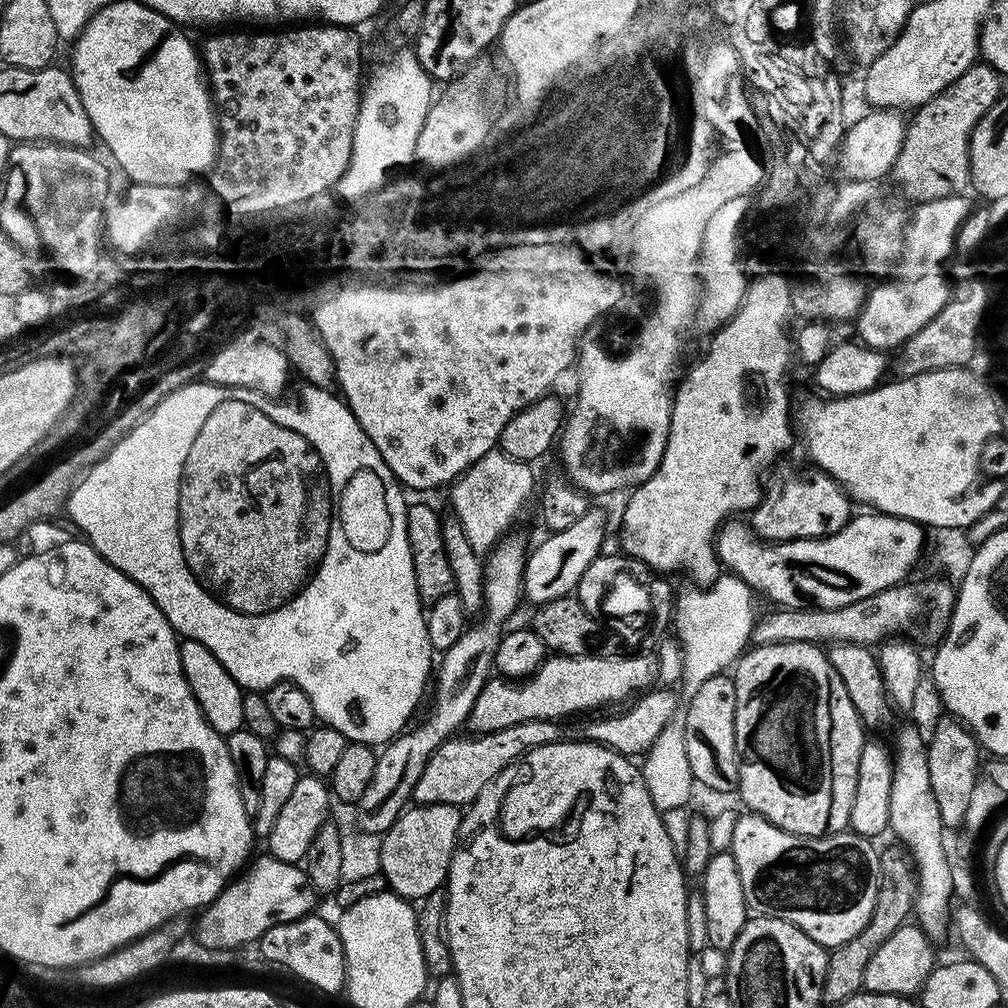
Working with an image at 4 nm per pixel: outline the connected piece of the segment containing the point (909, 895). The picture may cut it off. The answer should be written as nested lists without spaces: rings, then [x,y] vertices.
[[[896,848],[879,849],[880,855],[880,881],[877,886],[877,901],[874,902],[873,916],[869,924],[854,935],[844,945],[831,949],[826,966],[824,979],[824,994],[822,997],[825,1005],[839,1006],[843,1000],[855,996],[864,987],[866,965],[870,958],[874,958],[874,950],[894,934],[902,925],[909,923],[916,903],[916,877],[913,875],[914,865],[911,855],[907,851]]]

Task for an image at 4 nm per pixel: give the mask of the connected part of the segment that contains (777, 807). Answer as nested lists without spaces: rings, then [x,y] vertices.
[[[791,640],[785,644],[757,644],[749,647],[734,665],[736,681],[736,713],[734,714],[734,734],[736,735],[736,755],[740,758],[740,783],[738,797],[749,813],[756,813],[762,819],[769,820],[774,826],[792,835],[826,836],[833,832],[843,832],[850,825],[850,810],[854,806],[854,790],[858,784],[858,758],[866,743],[865,725],[842,686],[842,678],[832,669],[823,647],[804,644],[800,640]]]

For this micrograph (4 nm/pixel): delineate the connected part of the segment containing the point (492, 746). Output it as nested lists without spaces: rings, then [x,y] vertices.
[[[531,720],[530,722],[522,722],[518,726],[506,726],[506,730],[494,730],[493,732],[482,732],[479,734],[460,734],[455,738],[449,738],[440,745],[440,749],[437,752],[433,752],[430,759],[426,762],[426,766],[412,790],[411,799],[417,805],[454,804],[457,806],[467,806],[471,804],[474,798],[478,798],[478,794],[482,789],[503,768],[510,766],[513,760],[520,759],[531,748],[546,746],[550,742],[561,739],[562,732],[560,732],[560,726],[559,723],[551,720]]]

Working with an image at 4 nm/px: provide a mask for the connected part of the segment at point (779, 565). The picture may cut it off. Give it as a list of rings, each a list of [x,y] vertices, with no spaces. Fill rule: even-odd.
[[[727,528],[723,529],[718,540],[721,565],[728,567],[729,564],[732,567],[729,569],[745,580],[753,593],[760,595],[761,592],[766,599],[776,603],[773,605],[788,610],[795,609],[797,605],[836,608],[836,592],[840,592],[840,588],[836,588],[836,584],[828,584],[828,580],[820,580],[820,576],[812,576],[812,572],[800,564],[800,556],[792,556],[792,552],[796,552],[796,540],[761,542],[740,528]]]

